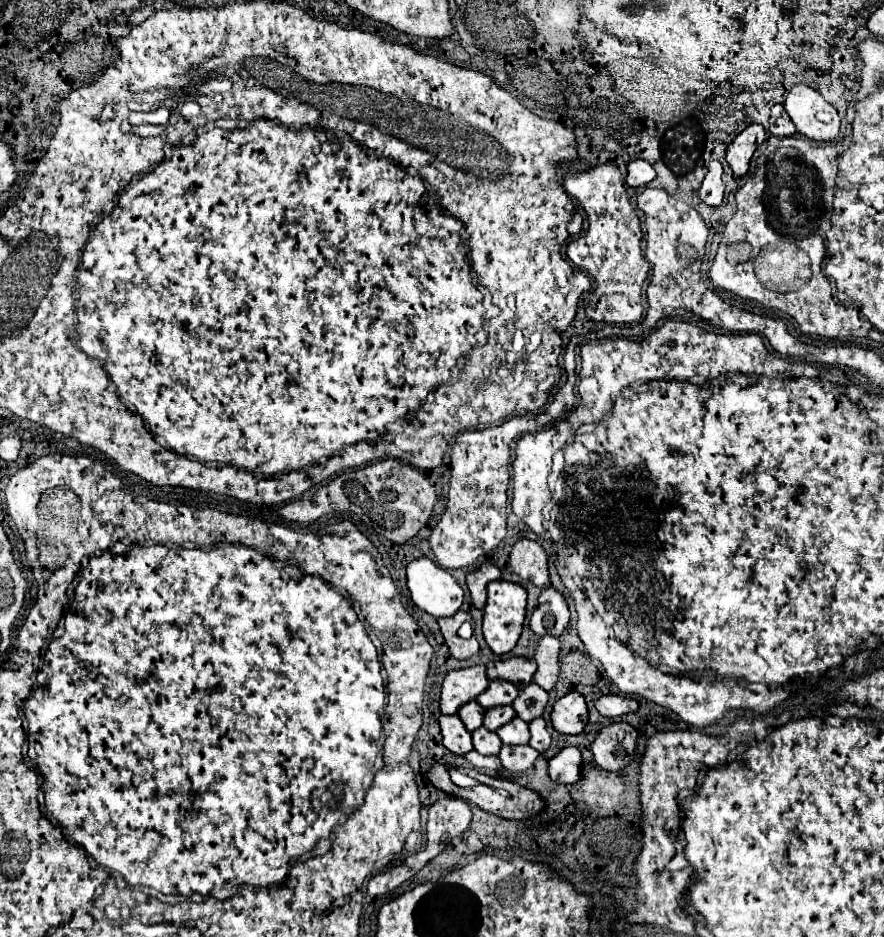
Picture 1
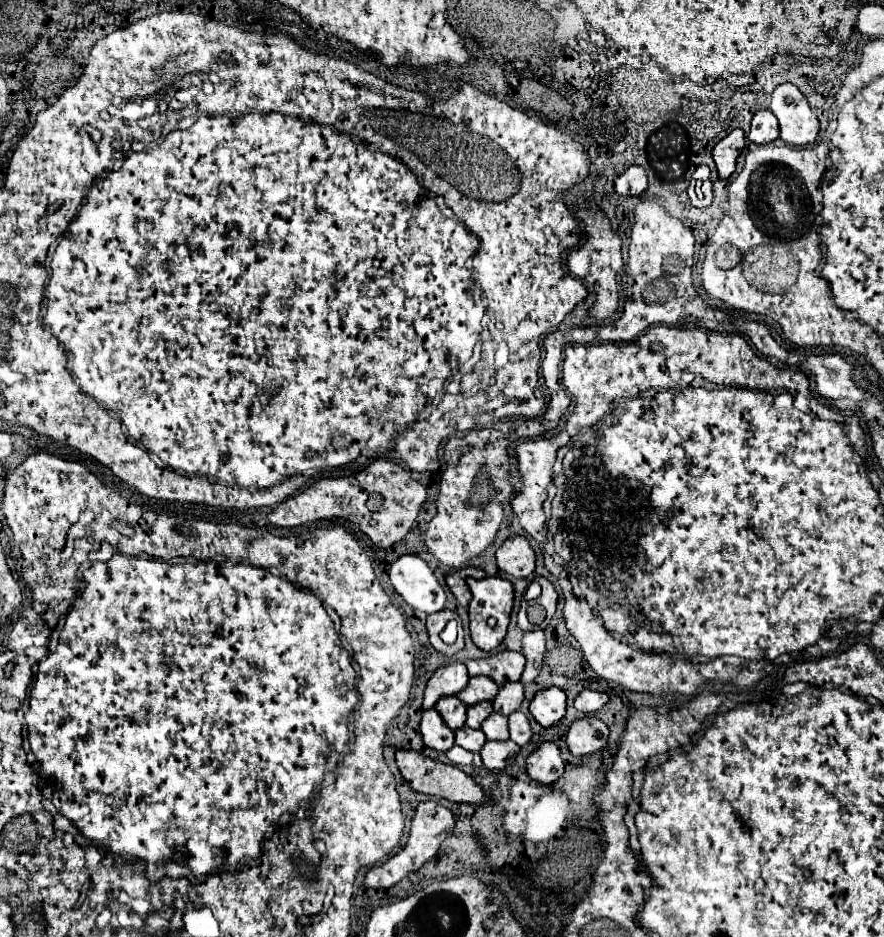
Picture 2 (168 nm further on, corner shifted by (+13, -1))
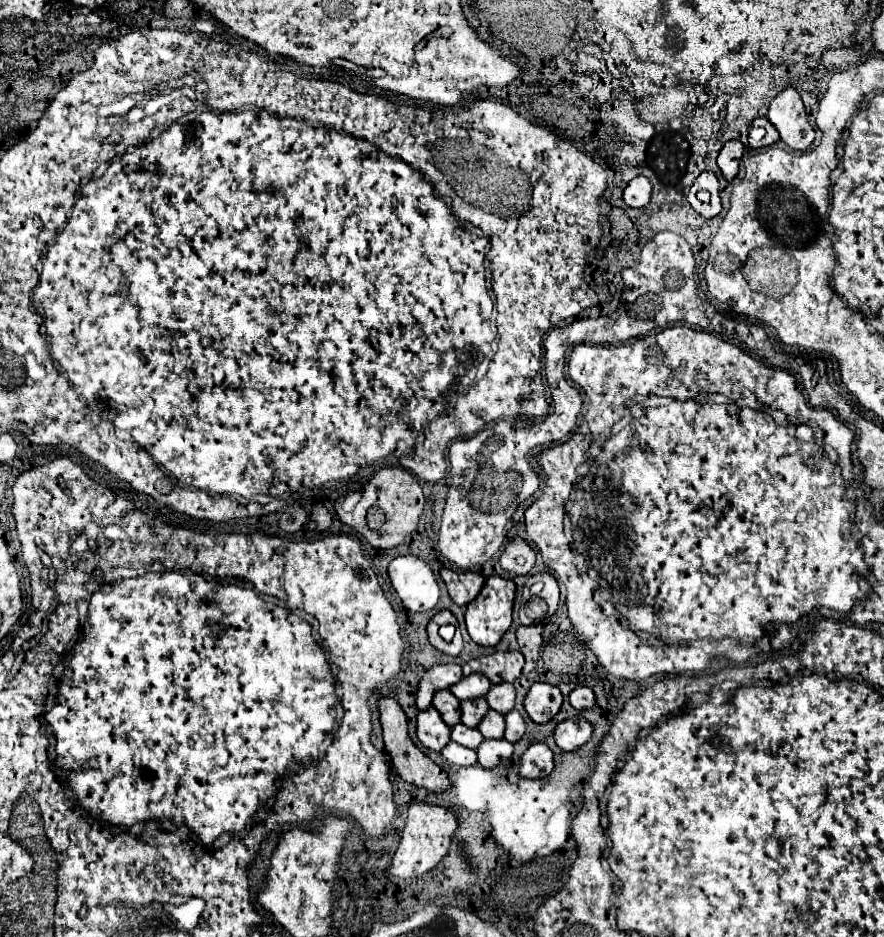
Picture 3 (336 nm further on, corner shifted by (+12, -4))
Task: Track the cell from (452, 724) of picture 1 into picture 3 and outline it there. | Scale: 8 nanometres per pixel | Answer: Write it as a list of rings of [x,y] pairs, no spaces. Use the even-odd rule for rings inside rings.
[[[434,706],[418,712],[418,740],[436,752],[440,752],[450,742],[450,726],[446,726]]]

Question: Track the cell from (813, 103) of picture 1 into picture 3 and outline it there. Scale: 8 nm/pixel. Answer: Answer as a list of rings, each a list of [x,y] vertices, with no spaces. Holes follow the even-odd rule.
[[[794,88],[782,90],[768,108],[770,124],[778,130],[780,140],[792,150],[808,150],[814,140],[814,128],[806,120],[804,104]]]

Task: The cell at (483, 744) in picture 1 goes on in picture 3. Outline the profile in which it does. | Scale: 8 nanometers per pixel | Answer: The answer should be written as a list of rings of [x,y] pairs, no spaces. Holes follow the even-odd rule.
[[[456,724],[452,728],[452,740],[466,746],[466,748],[472,748],[476,750],[478,744],[484,740],[484,736],[478,732],[478,728],[468,728],[464,724]]]

